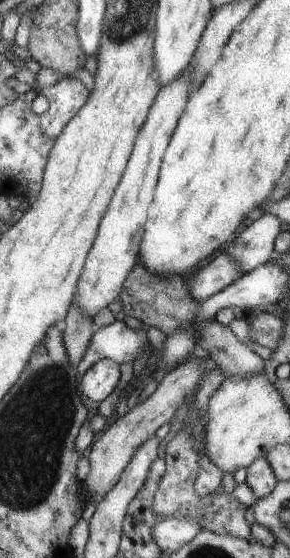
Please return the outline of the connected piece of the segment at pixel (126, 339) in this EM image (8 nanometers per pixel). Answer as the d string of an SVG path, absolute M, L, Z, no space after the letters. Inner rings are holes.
M113 321L106 327L94 328L92 337L79 364L75 365L79 376L91 365L108 358L117 364L132 363L147 344L145 333L129 329L123 321Z

